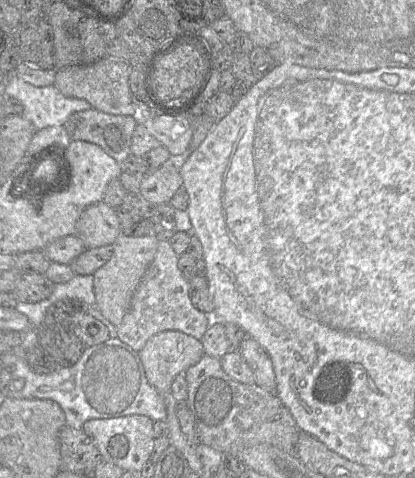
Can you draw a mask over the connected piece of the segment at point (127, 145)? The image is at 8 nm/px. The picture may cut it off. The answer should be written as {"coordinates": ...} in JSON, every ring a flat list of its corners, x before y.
{"coordinates":[[89,109,71,114,63,126,71,140,95,144,115,161,121,163,131,154,132,136,139,121,141,120,138,116,118,116]]}

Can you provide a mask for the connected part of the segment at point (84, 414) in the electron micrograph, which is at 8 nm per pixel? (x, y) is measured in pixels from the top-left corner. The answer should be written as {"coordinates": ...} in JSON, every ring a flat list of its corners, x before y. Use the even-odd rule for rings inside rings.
{"coordinates":[[35,329,22,332,20,356,12,379,24,379,24,386,20,392,10,396,55,401,65,413,65,426,74,429,82,429,83,424,90,419,107,419,133,414,145,415,153,421,166,420,164,399,149,384,139,353,117,337,110,337,101,344,86,347,74,365,57,367,50,373,36,372,27,362,28,350,38,344]]}

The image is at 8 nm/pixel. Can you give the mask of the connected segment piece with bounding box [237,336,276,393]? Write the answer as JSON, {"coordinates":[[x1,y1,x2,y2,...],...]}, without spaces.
{"coordinates":[[246,337,237,351,254,373,254,383,269,392,276,392,276,378,271,358,253,338]]}

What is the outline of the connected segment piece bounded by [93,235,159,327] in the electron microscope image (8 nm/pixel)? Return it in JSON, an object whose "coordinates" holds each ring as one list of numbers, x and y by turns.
{"coordinates":[[120,235,113,243,111,258,93,274,95,306,114,326,121,323,128,311,134,291,156,255,158,243,159,239,154,235]]}

